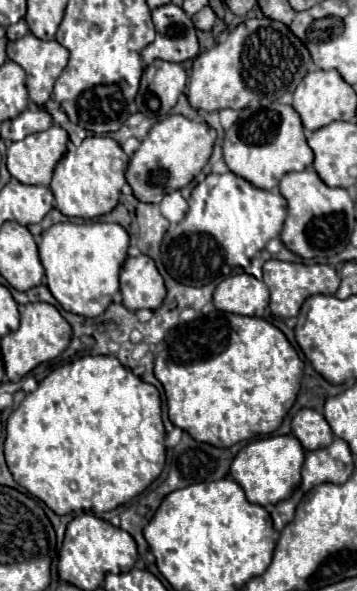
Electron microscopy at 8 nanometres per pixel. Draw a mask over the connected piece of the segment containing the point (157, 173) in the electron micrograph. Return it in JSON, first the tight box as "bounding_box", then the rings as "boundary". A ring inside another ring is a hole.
{"bounding_box":[126,114,216,204],"boundary":[[[172,114],[156,122],[142,140],[140,148],[130,158],[126,170],[126,180],[132,186],[134,196],[140,202],[158,204],[168,192],[188,186],[206,166],[212,154],[214,140],[216,140],[216,130],[210,128],[206,122],[194,122],[180,114]]]}

